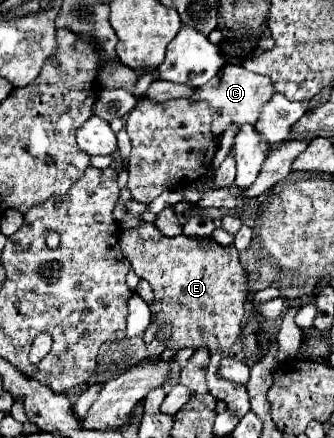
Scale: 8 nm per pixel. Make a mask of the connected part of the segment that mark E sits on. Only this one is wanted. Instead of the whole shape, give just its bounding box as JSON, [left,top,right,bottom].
[121,222,250,419]

